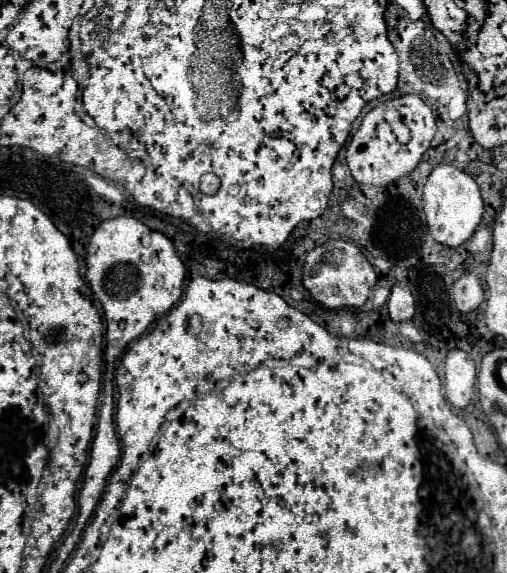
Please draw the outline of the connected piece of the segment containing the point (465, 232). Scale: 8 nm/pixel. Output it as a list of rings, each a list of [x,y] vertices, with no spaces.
[[[439,164],[431,170],[423,186],[423,212],[429,234],[437,242],[447,246],[461,246],[463,242],[469,240],[469,236],[475,232],[475,228],[481,222],[483,200],[475,180],[469,174],[457,170],[451,164]]]

